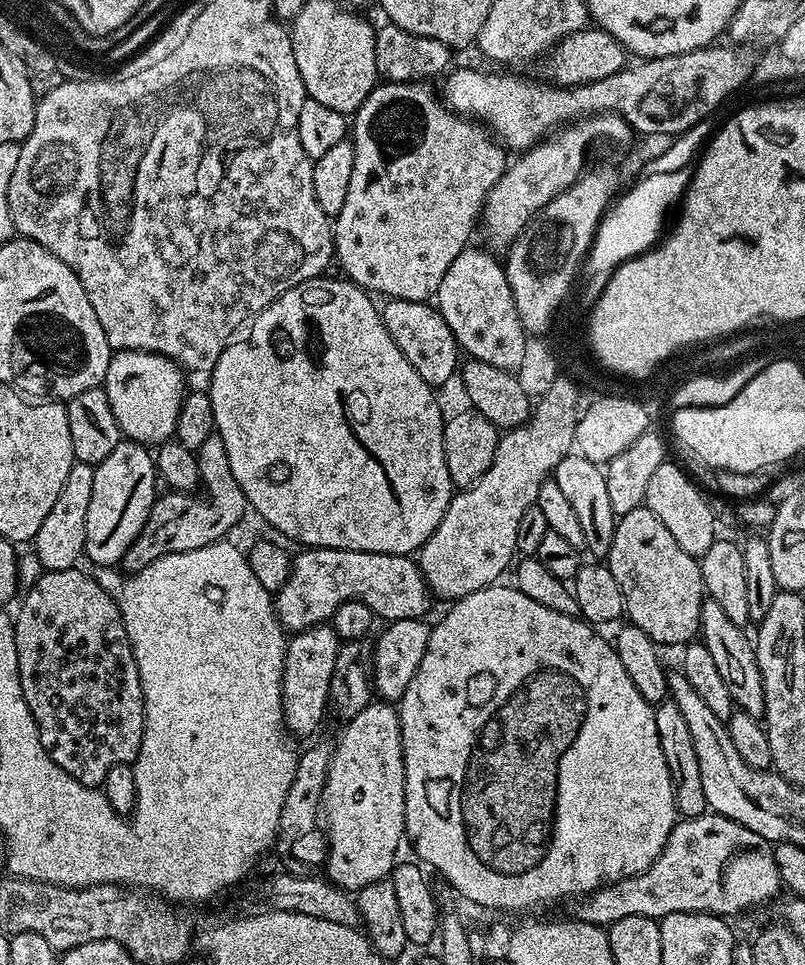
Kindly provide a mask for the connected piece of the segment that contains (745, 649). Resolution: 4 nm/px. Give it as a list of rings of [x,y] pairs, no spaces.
[[[705,599],[700,611],[699,639],[714,657],[719,674],[726,681],[726,686],[730,690],[733,705],[746,714],[760,718],[764,715],[766,694],[762,692],[762,674],[758,670],[756,649],[749,633],[748,636],[746,633],[744,628],[734,626],[734,622],[730,622],[730,618],[722,610],[722,606],[718,606],[718,602]]]

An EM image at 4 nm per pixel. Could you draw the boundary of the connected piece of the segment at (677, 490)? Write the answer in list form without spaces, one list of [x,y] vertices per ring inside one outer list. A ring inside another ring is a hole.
[[[672,462],[658,466],[658,471],[646,485],[643,507],[649,508],[666,525],[666,530],[670,530],[671,536],[678,541],[678,546],[682,546],[682,550],[686,550],[686,554],[699,558],[706,554],[706,550],[710,550],[718,538],[718,525],[707,506],[708,496],[689,473],[688,476]]]

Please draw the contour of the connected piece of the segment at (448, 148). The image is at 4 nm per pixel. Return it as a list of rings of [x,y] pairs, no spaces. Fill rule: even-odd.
[[[413,82],[410,84],[377,83],[370,95],[362,102],[354,113],[350,124],[350,139],[354,146],[354,171],[350,177],[350,187],[346,193],[346,203],[334,218],[334,260],[345,277],[357,284],[369,294],[381,292],[381,297],[397,300],[431,301],[435,297],[438,286],[442,286],[442,274],[450,270],[450,262],[462,254],[462,250],[469,247],[472,231],[481,219],[484,202],[492,188],[502,178],[509,167],[505,149],[494,139],[493,133],[487,127],[473,122],[471,119],[459,116],[453,112],[439,95],[432,93],[433,85],[428,82]]]

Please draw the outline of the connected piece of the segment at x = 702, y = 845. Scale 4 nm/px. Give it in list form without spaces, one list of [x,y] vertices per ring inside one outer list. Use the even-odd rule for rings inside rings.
[[[705,814],[677,819],[670,830],[670,838],[666,838],[662,854],[658,854],[658,858],[649,868],[613,884],[603,884],[586,896],[575,897],[570,904],[571,919],[607,926],[631,916],[641,916],[659,922],[666,914],[683,912],[708,912],[711,916],[732,918],[735,912],[756,908],[759,904],[766,903],[776,891],[781,891],[780,875],[772,849],[773,845],[754,834],[754,830],[746,830],[746,826],[725,816]]]

